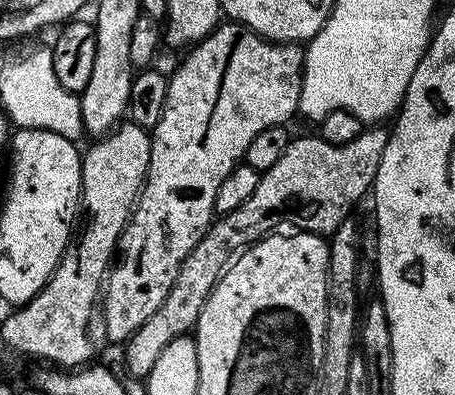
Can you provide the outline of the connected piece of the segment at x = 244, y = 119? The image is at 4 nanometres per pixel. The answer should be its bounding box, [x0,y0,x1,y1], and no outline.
[101,21,304,345]

